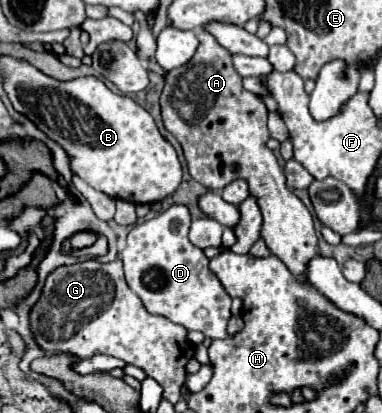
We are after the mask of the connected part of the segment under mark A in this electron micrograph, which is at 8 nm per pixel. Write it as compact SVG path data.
M195 28L195 36L199 40L195 56L165 74L165 86L159 98L163 124L181 144L191 178L205 188L223 190L237 178L247 180L249 192L257 198L263 214L261 238L299 280L305 280L307 260L317 256L317 234L309 210L285 186L283 168L265 146L269 140L267 108L259 96L243 88L231 54L219 48L217 40L203 28Z

